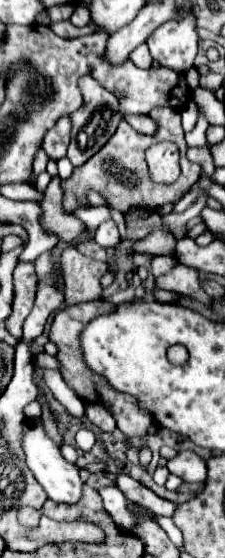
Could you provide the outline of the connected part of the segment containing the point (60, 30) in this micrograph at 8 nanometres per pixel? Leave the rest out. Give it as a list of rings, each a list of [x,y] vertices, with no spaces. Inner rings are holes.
[[[69,20],[51,24],[51,30],[53,30],[57,36],[63,36],[63,38],[75,38],[75,36],[83,36],[83,34],[91,34],[91,32],[95,32],[95,28],[91,28],[91,26],[77,28],[77,26],[73,26]]]

